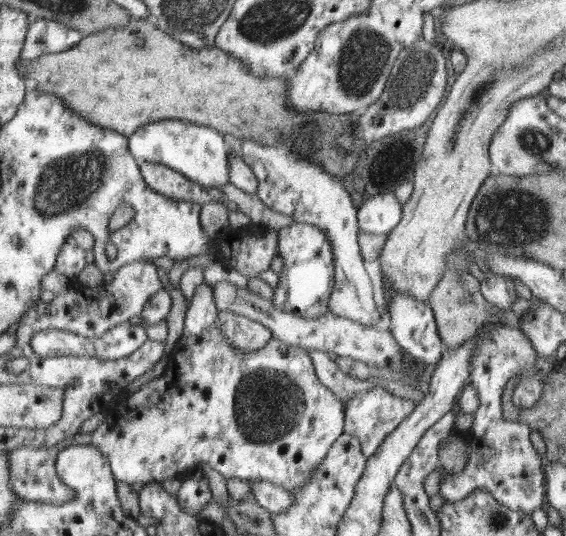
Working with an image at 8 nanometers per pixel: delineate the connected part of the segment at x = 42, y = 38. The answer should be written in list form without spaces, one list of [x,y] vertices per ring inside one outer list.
[[[44,18],[35,19],[30,23],[26,46],[23,47],[18,60],[25,60],[29,64],[31,60],[41,59],[44,55],[65,52],[83,38],[85,35],[80,30],[71,28],[66,23]]]

